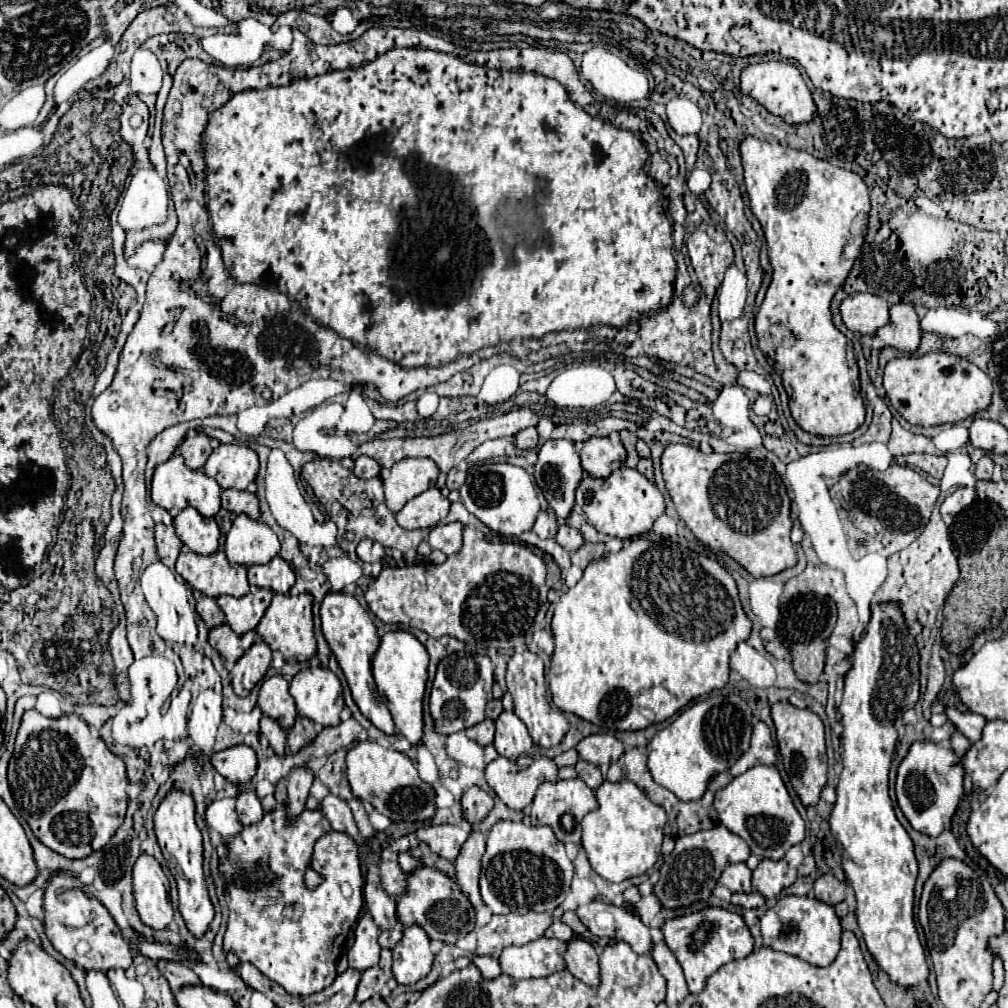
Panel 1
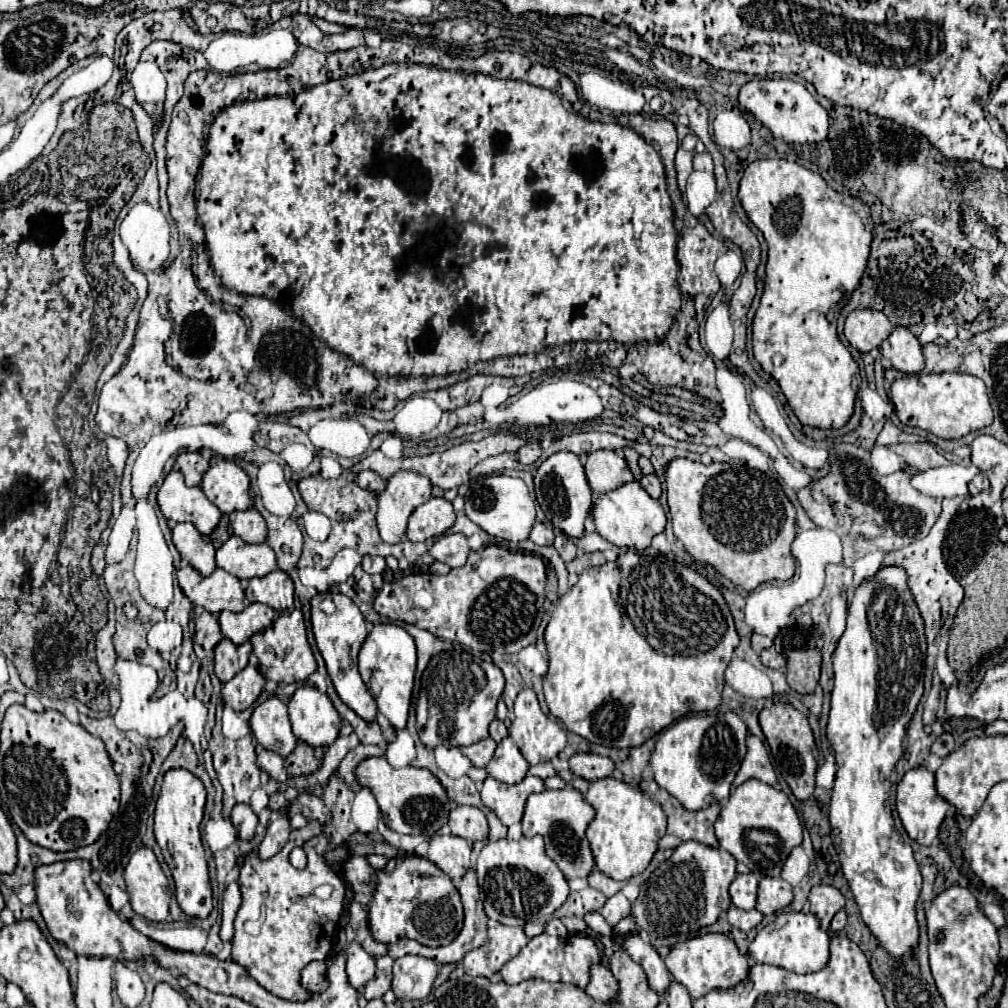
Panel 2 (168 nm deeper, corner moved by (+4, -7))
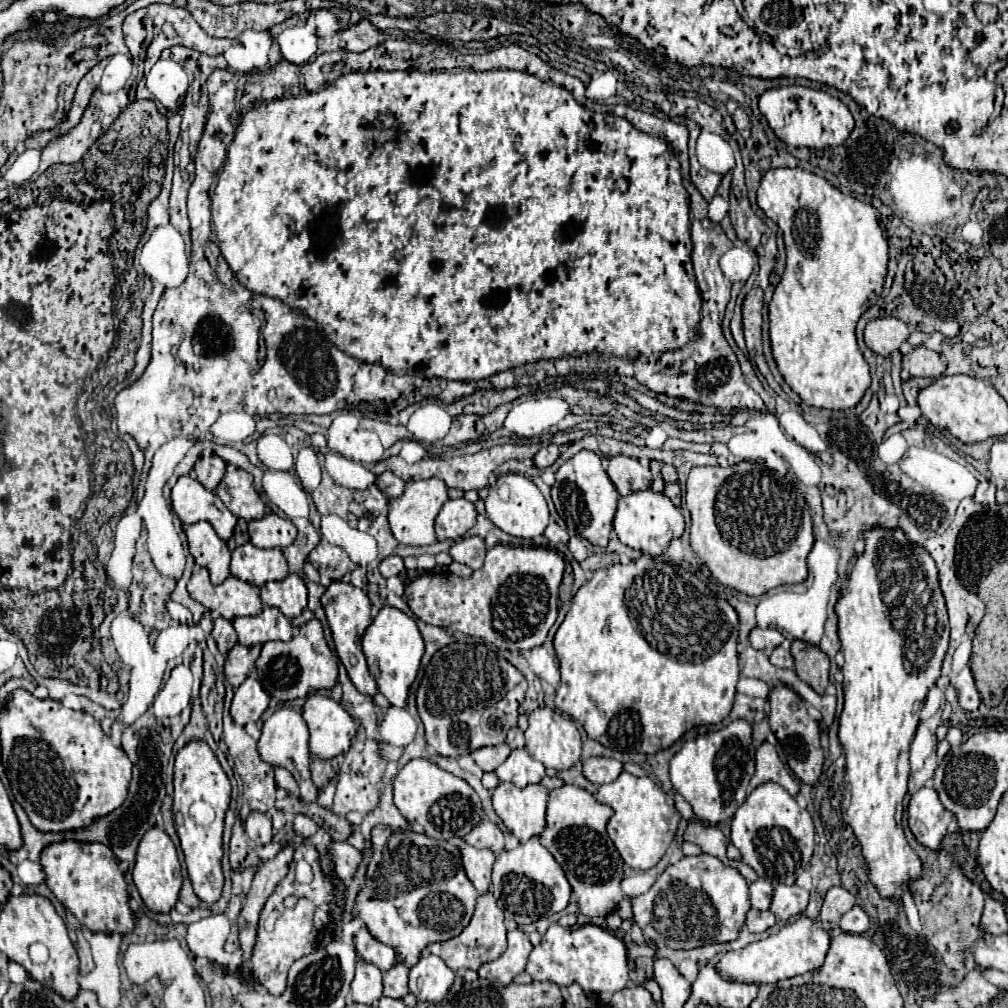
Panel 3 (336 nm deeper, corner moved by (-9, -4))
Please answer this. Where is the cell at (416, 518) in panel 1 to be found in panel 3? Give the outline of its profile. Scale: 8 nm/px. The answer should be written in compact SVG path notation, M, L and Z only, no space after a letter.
M465 498L445 502L435 520L437 540L461 538L475 524L475 520L477 520L477 510Z

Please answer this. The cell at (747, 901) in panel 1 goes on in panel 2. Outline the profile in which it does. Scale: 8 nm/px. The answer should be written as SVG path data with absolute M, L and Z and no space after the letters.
M730 907L728 909L728 921L734 925L734 927L738 927L740 931L750 931L752 927L756 927L760 921L762 921L762 913L760 911L756 911L756 909L750 909L750 911L742 911L742 909L738 909L738 907Z

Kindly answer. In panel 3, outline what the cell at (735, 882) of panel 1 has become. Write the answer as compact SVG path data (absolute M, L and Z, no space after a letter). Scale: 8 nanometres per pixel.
M757 880L749 886L749 900L751 900L751 906L757 908L757 910L769 910L769 904L771 904L771 898L773 898L773 886L767 882L767 880Z

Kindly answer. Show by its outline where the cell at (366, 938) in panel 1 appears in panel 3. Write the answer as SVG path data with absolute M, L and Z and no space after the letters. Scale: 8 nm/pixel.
M359 960L357 970L355 970L355 978L351 982L353 1002L373 1006L381 998L381 994L383 994L381 970L375 968L373 964L367 964L367 962Z

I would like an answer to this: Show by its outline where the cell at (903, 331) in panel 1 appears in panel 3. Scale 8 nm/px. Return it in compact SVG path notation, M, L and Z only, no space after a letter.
M919 346L911 354L903 356L903 370L913 378L939 378L945 370L945 364L935 350Z

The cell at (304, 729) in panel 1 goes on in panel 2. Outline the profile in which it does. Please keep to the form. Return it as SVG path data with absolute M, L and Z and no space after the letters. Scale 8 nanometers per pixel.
M298 741L294 751L286 757L288 775L306 775L306 773L316 771L322 763L322 755L324 755L322 747L310 747Z

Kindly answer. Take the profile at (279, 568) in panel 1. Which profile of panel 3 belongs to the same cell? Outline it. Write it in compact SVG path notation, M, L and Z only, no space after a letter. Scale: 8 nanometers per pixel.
M289 574L281 582L267 582L261 586L261 600L267 606L279 608L291 620L307 606L307 588L297 574Z

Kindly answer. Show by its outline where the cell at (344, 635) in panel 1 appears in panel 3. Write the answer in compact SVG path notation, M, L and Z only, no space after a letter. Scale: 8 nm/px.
M331 582L331 586L325 590L325 594L321 596L321 604L323 610L327 614L331 632L333 632L333 642L335 642L335 650L339 660L343 662L343 666L347 668L347 674L351 678L351 682L355 684L355 688L363 694L373 696L377 692L377 684L373 680L373 676L367 670L367 662L365 662L365 654L361 650L361 638L367 630L367 626L371 624L371 602L367 598L367 594L361 588L355 588L349 582Z

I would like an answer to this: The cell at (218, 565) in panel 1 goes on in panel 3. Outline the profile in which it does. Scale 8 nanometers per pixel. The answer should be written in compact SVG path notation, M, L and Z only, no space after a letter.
M197 566L187 584L189 596L201 602L207 610L233 620L239 616L257 616L263 610L259 588L229 576L223 584L215 586L209 582L207 568Z

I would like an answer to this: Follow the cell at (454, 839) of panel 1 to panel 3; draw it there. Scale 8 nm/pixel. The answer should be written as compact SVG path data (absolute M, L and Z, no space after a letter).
M461 844L459 848L467 878L473 882L479 894L487 892L491 886L491 868L495 862L495 854L491 850L477 850L469 844Z

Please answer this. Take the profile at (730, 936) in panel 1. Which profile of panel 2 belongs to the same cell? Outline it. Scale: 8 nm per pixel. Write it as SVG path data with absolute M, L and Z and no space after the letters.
M706 933L706 935L698 935L692 939L680 941L670 947L668 955L664 957L664 963L666 963L666 969L672 973L672 977L688 989L692 999L704 997L708 991L716 987L728 989L744 981L750 969L746 955L742 955L734 939L730 939L724 933Z

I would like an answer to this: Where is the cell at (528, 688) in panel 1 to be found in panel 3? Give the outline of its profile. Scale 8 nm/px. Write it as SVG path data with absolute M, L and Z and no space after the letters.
M537 708L529 714L529 728L525 730L527 752L539 760L545 768L553 770L567 770L581 760L581 736L577 726L563 714L551 708Z

